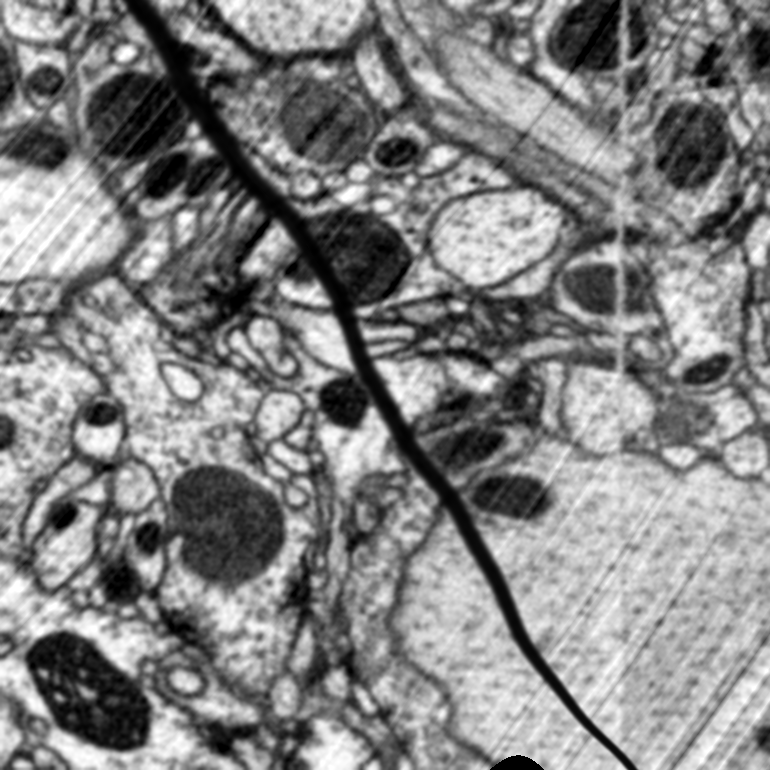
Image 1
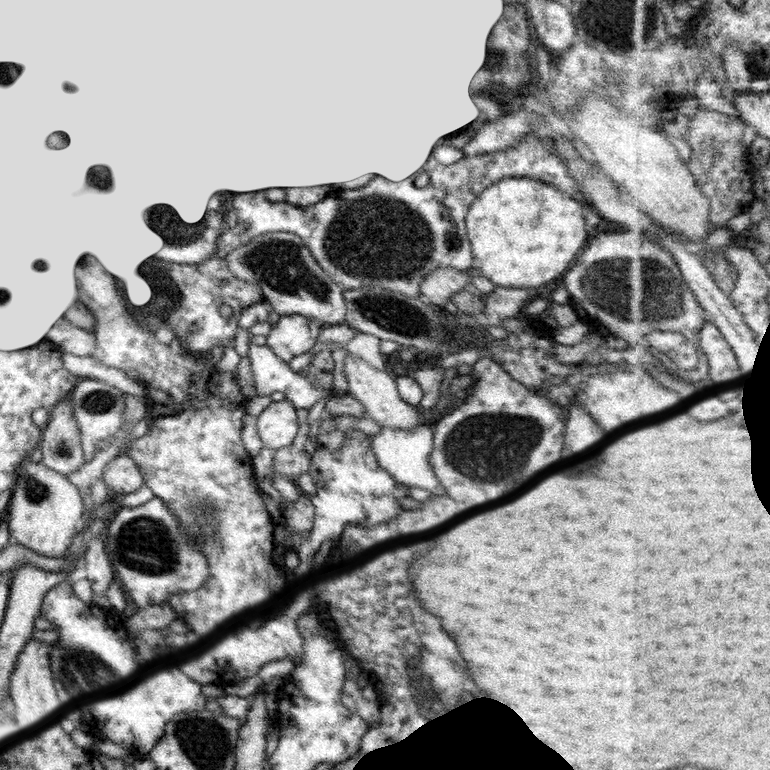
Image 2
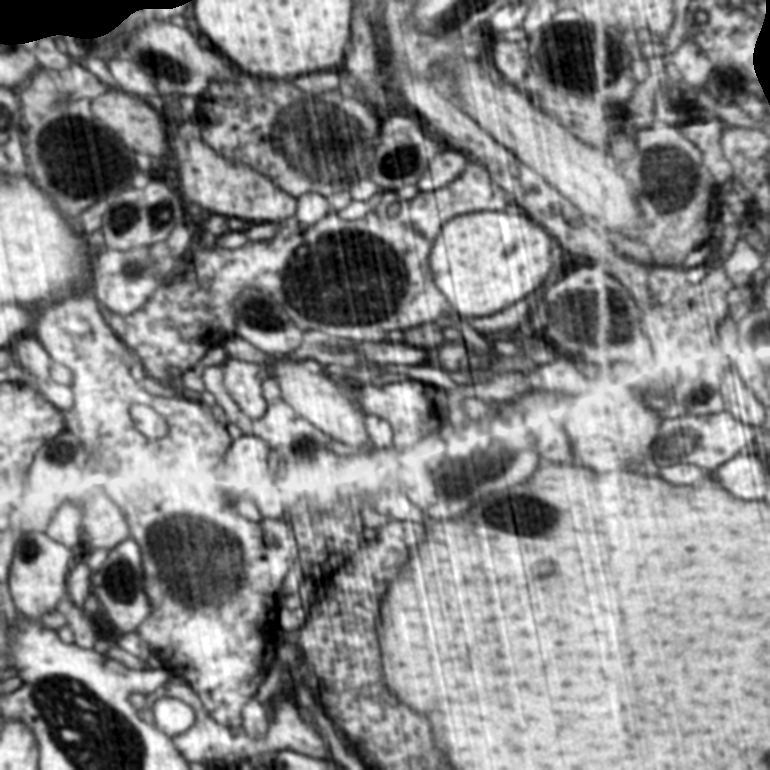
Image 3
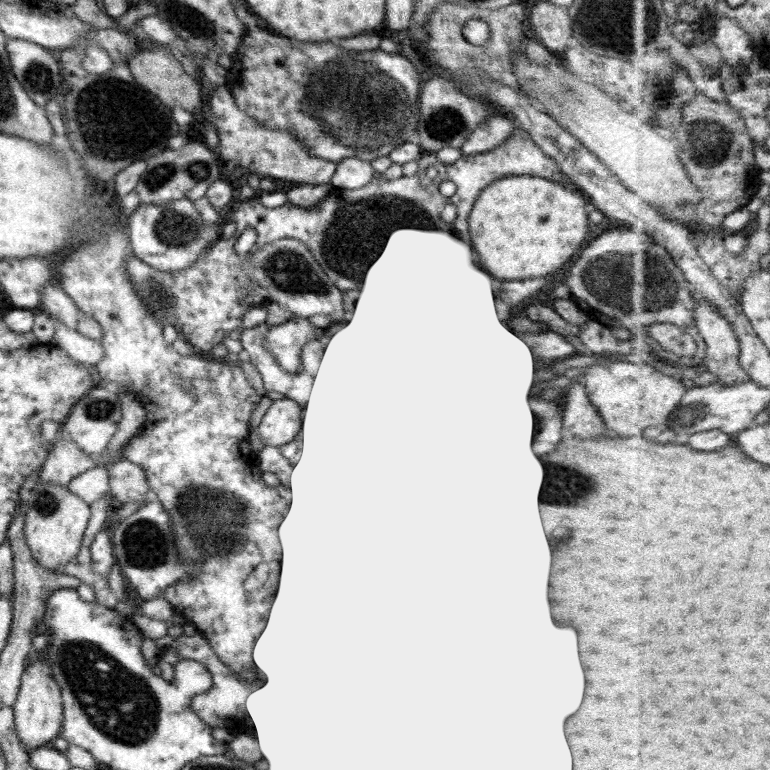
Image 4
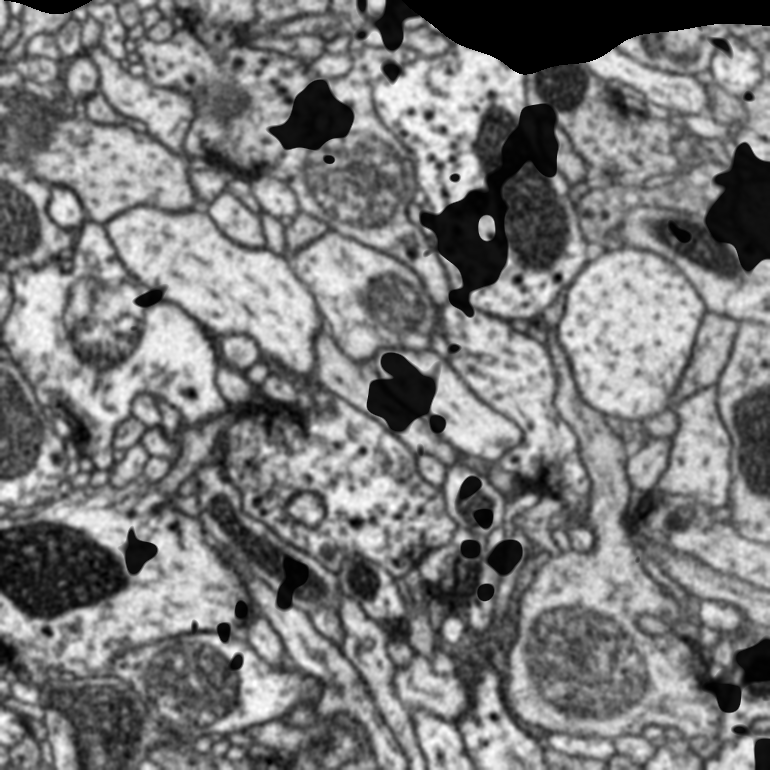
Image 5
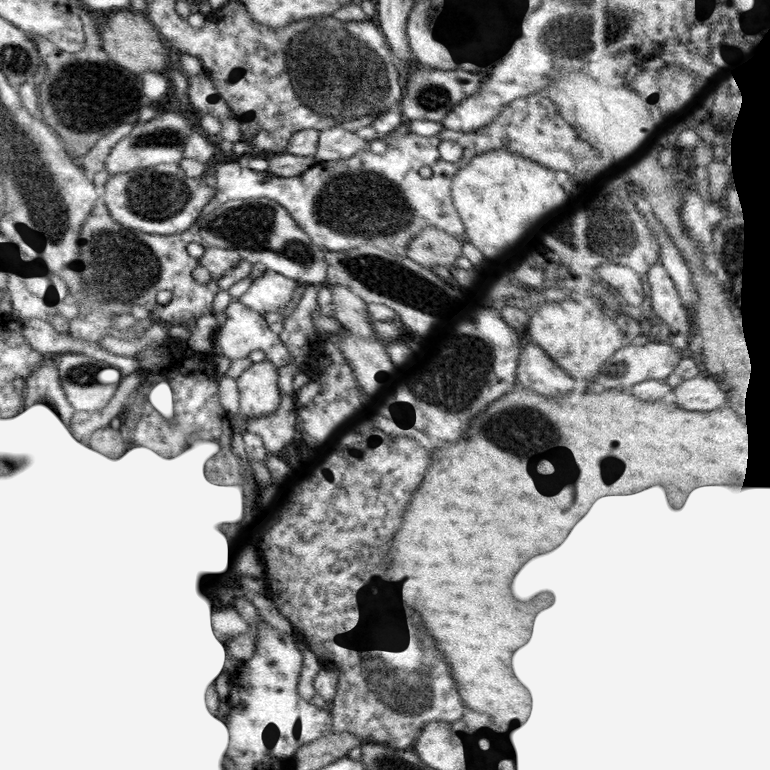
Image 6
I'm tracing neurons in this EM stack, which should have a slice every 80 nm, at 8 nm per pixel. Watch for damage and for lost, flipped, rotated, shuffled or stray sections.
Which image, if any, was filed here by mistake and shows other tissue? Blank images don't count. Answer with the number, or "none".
5

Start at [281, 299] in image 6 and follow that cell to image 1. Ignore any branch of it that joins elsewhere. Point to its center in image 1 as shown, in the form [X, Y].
[265, 335]

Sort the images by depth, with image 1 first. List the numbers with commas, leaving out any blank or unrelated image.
1, 3, 4, 2, 6

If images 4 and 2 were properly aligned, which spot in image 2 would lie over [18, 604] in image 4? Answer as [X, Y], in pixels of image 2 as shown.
[10, 599]

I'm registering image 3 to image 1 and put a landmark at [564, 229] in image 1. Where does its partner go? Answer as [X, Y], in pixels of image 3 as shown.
[550, 255]

